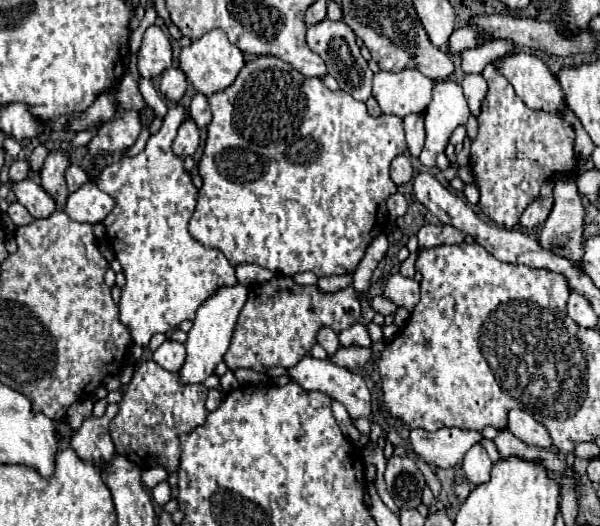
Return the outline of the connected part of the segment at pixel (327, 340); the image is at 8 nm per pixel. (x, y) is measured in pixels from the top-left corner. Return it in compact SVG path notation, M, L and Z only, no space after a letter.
M322 327L322 329L320 329L320 333L318 333L318 343L326 349L328 357L332 357L332 355L340 349L340 339L338 339L338 335L336 335L330 327Z

